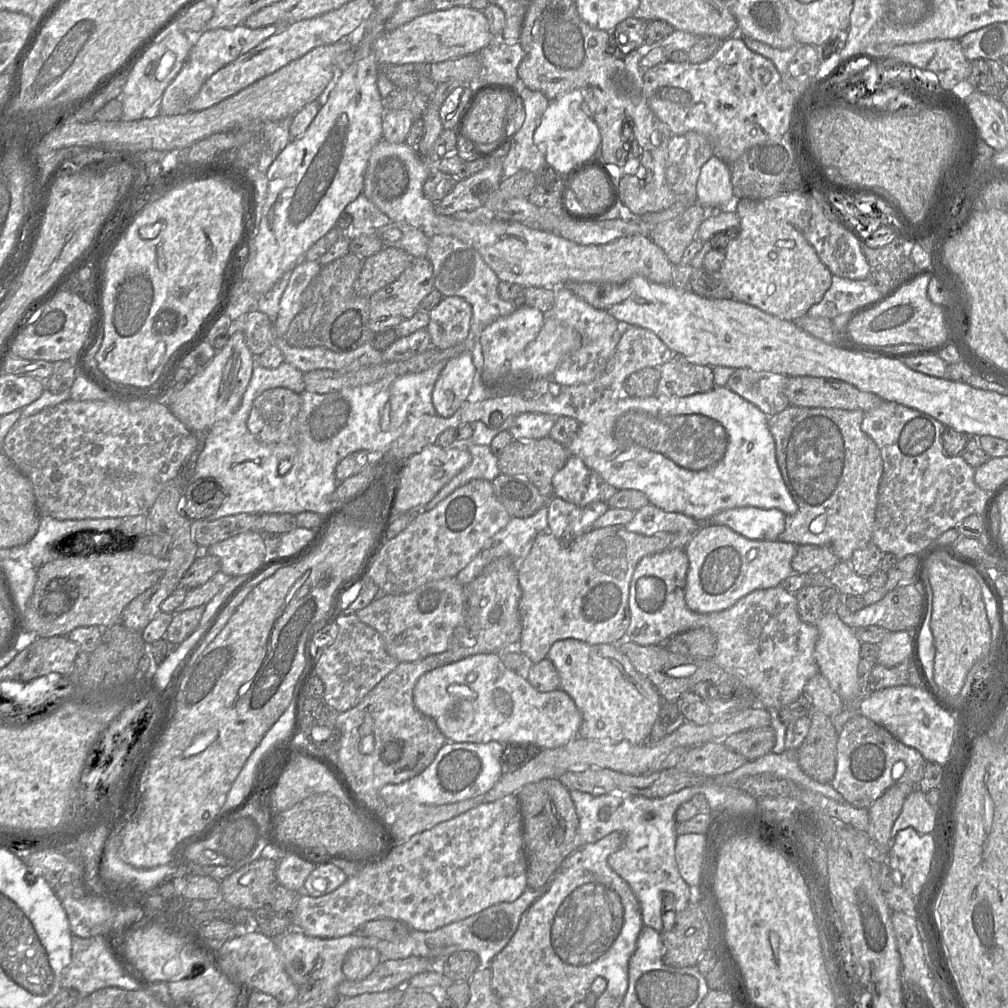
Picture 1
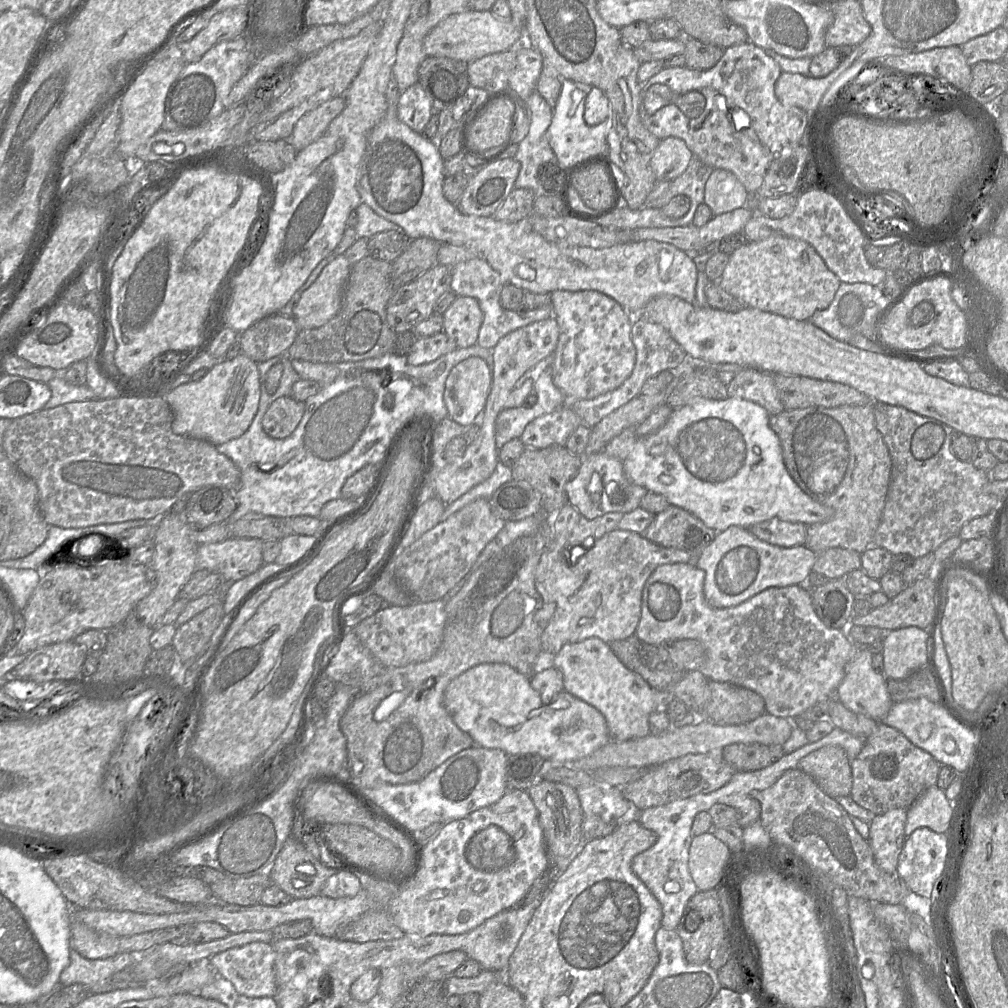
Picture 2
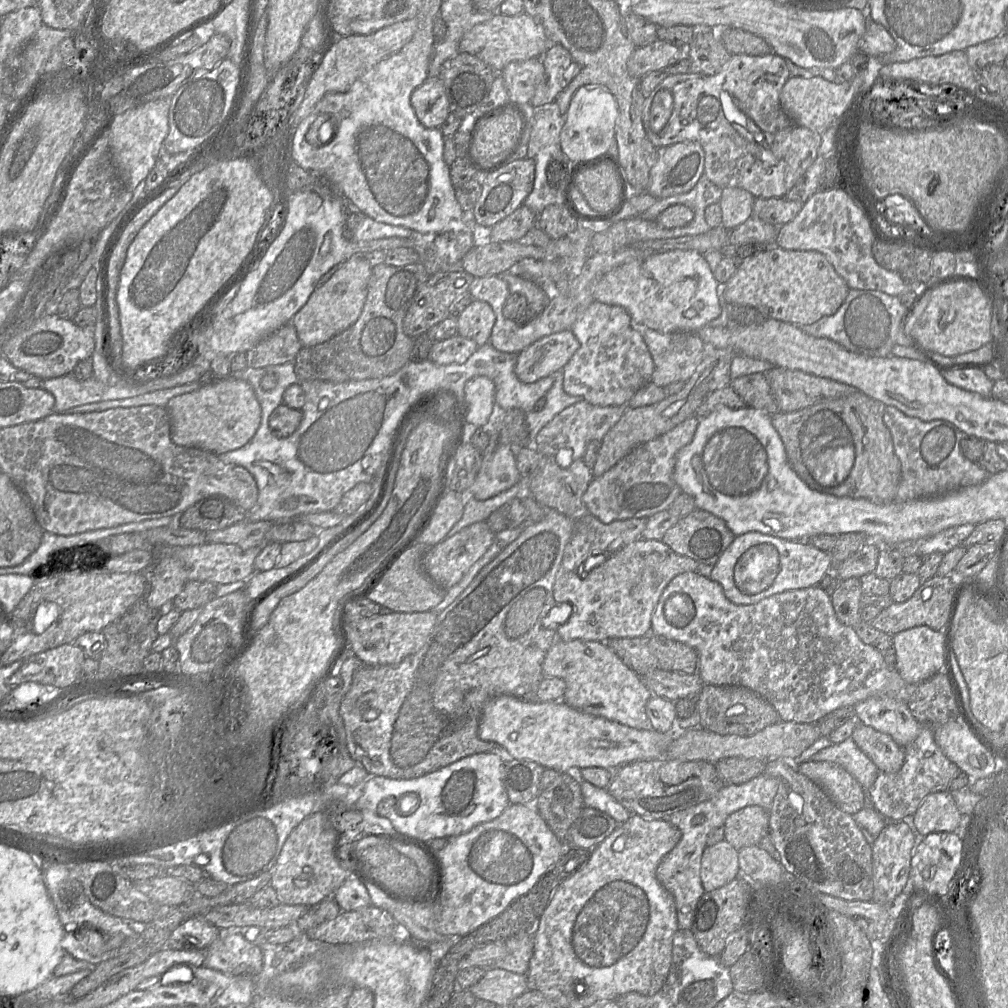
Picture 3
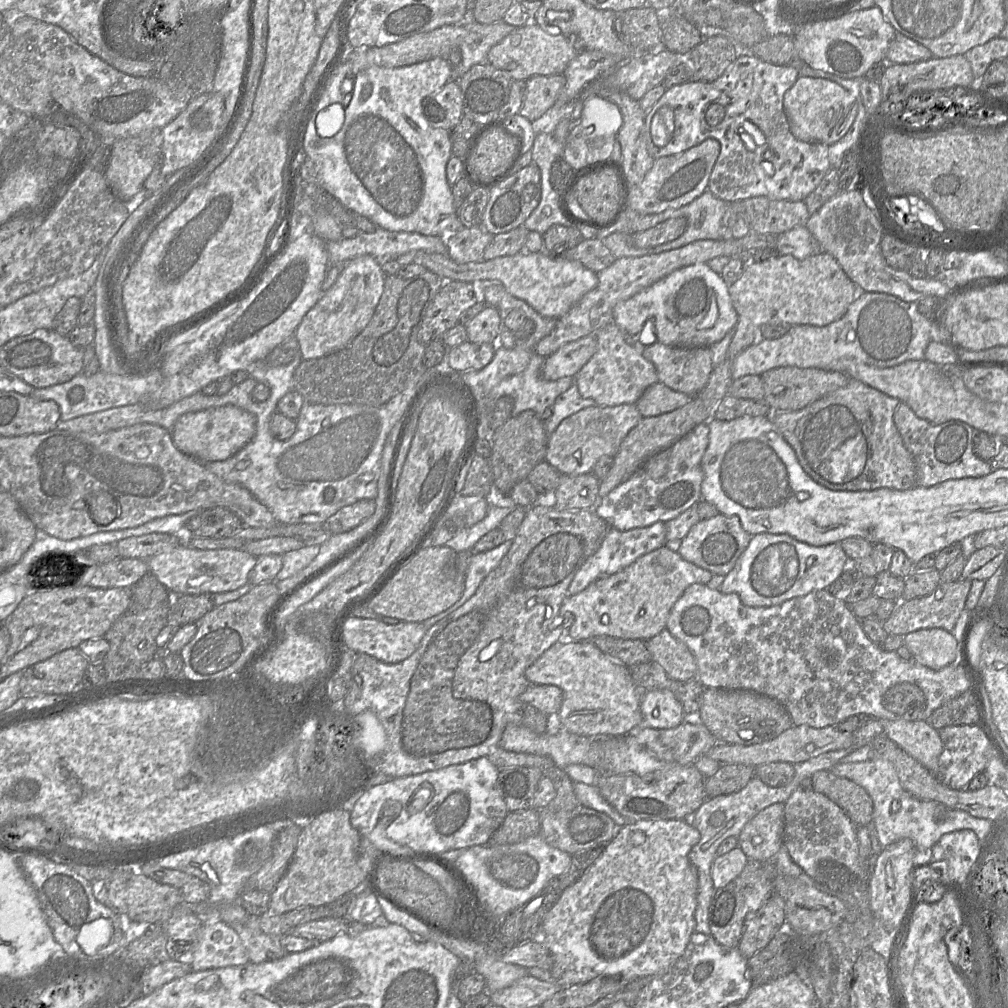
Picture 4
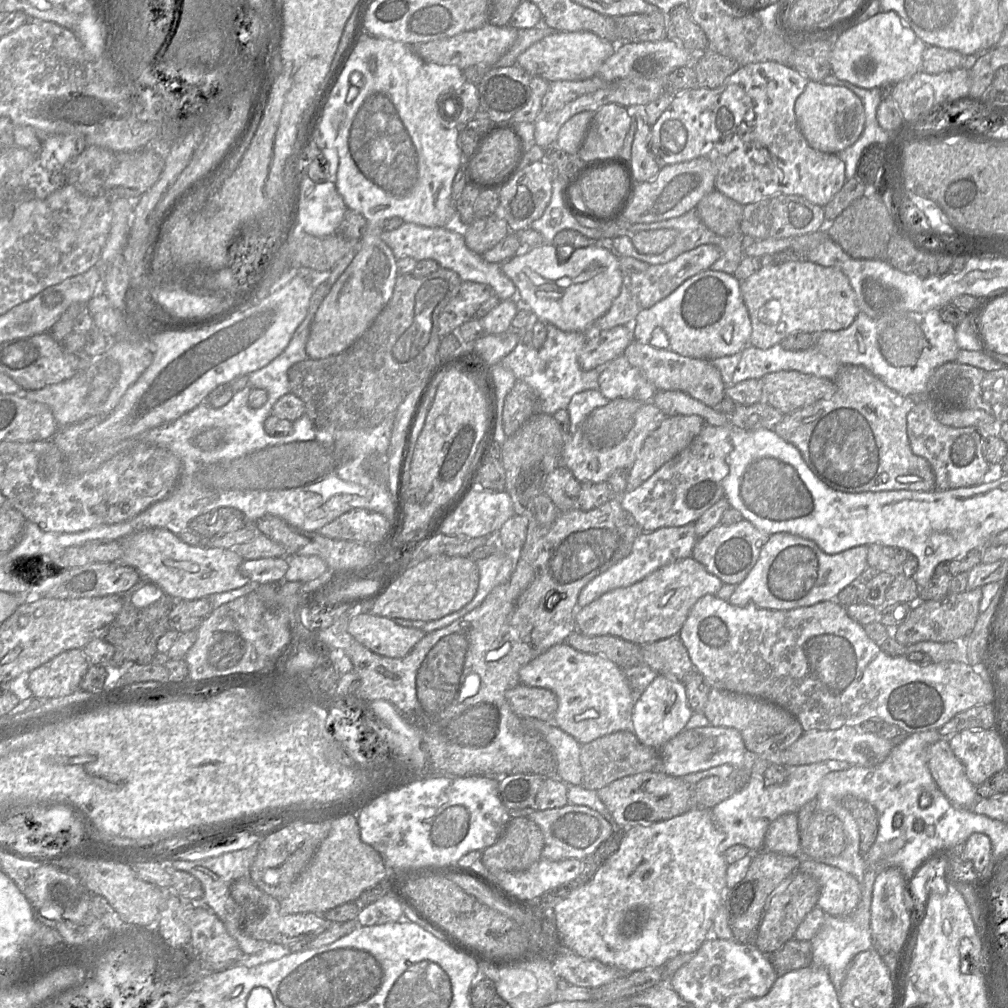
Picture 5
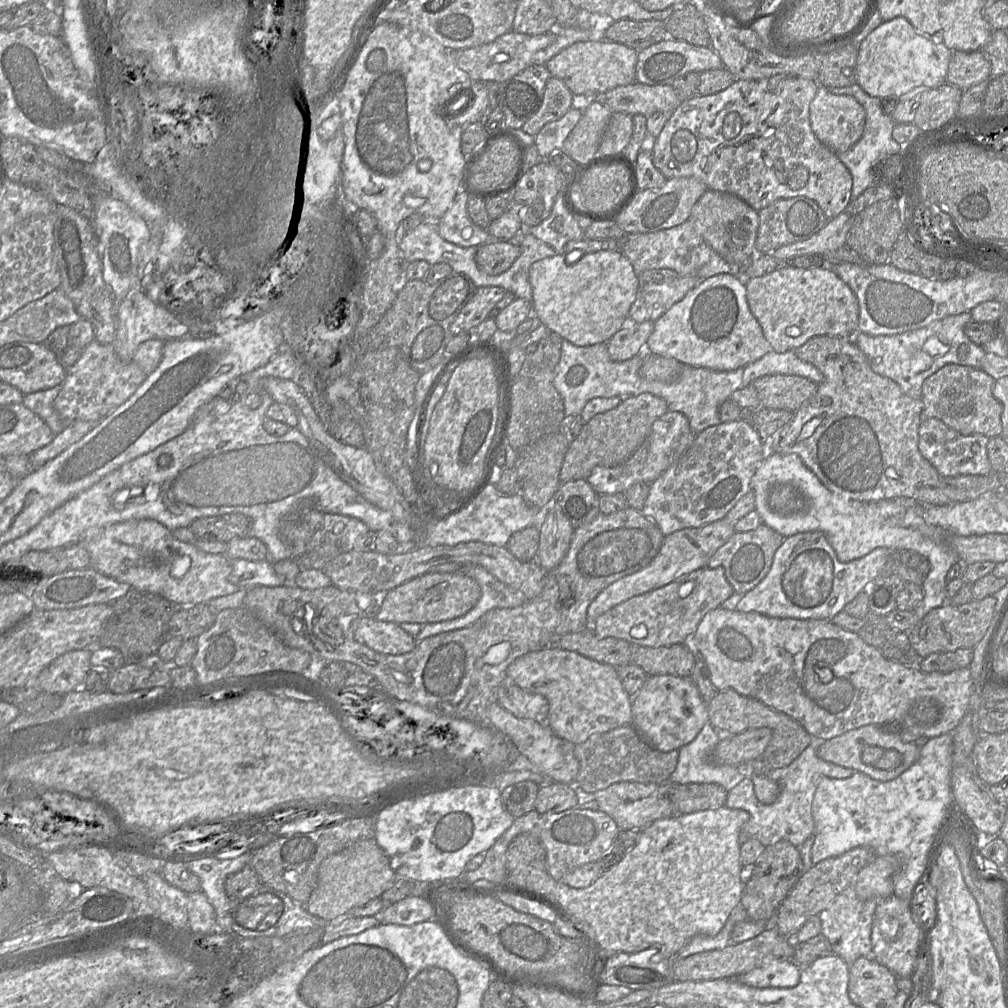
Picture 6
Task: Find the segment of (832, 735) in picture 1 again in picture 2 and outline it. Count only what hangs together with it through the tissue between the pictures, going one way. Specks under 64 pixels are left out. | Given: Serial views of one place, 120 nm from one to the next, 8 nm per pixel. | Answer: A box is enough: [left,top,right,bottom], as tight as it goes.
[798,745,851,797]

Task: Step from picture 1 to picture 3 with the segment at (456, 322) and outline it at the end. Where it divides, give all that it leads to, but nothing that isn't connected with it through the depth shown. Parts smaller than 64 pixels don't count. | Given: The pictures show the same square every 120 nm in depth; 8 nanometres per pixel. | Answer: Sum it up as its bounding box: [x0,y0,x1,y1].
[457,299,495,346]

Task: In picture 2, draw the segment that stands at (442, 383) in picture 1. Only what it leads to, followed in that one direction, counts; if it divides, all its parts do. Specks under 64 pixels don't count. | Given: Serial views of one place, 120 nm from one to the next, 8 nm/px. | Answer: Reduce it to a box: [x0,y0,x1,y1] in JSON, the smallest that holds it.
[444,356,492,425]

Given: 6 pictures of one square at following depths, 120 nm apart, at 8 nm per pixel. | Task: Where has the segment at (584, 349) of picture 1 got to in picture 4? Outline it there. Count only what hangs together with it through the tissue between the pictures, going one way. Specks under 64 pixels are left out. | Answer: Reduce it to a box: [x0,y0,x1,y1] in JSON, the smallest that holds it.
[574,321,659,405]

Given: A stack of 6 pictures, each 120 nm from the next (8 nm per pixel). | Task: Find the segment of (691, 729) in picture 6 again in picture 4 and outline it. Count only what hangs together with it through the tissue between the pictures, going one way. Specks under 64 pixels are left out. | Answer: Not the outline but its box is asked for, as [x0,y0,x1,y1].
[640,689,684,729]

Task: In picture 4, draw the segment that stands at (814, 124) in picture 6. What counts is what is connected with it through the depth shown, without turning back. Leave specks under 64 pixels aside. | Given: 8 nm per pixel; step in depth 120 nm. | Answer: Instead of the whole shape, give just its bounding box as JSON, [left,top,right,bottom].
[783,75,858,146]

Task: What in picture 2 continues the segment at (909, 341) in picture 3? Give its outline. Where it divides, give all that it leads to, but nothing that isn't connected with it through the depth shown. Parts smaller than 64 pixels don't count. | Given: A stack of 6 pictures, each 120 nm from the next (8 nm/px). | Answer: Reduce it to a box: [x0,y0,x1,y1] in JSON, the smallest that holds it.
[807,282,896,343]

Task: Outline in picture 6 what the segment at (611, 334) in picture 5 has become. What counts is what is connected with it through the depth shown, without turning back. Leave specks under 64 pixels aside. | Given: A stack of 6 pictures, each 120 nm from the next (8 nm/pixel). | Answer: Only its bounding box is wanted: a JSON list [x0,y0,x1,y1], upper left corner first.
[606,321,653,361]

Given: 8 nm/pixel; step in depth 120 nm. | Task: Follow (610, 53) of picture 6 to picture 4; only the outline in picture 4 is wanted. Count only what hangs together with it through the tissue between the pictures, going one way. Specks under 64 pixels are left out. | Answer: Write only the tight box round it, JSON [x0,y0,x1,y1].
[487,22,579,81]

